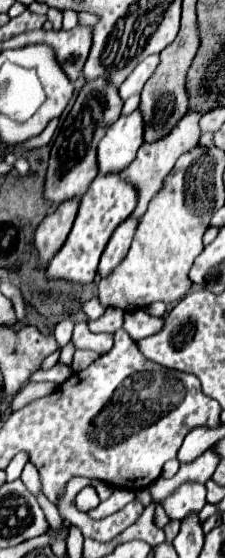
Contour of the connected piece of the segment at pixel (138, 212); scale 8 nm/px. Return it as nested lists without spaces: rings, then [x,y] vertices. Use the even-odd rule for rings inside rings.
[[[187,112],[187,114],[173,126],[173,130],[171,130],[167,136],[163,136],[161,140],[155,140],[155,142],[145,142],[145,144],[139,148],[137,158],[121,172],[121,178],[127,180],[129,184],[133,184],[135,190],[137,190],[137,194],[139,194],[139,202],[137,202],[137,208],[135,208],[133,216],[137,216],[137,218],[143,216],[143,210],[147,210],[147,202],[159,192],[159,186],[161,186],[163,178],[171,172],[171,168],[175,166],[177,158],[199,144],[199,136],[201,136],[199,118],[201,118],[201,112]]]

